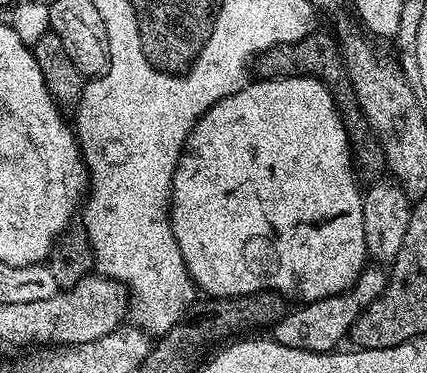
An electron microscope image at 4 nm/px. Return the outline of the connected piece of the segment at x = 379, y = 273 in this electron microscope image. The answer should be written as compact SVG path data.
M367 266L353 282L349 290L341 294L333 294L329 298L314 300L308 304L300 303L292 307L270 329L270 339L276 340L281 346L289 346L293 350L306 352L334 352L340 347L342 340L348 339L353 322L359 315L382 294L387 285L389 272L383 266Z

